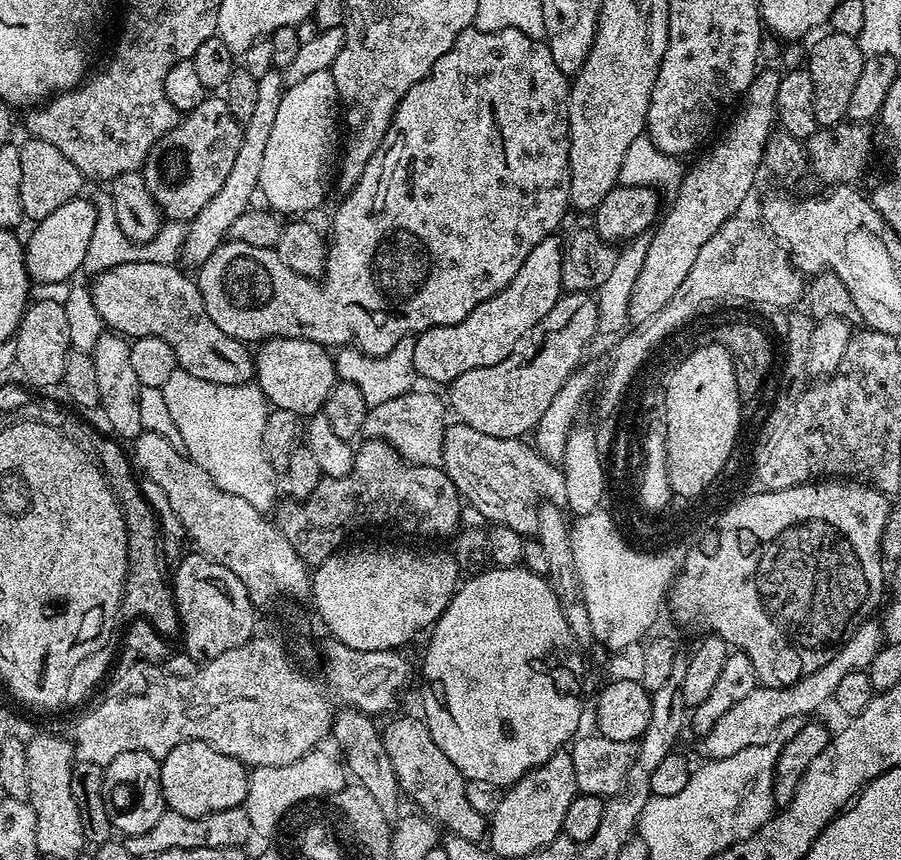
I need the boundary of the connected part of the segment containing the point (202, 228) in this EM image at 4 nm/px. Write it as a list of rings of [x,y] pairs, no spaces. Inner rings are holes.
[[[279,71],[260,72],[258,76],[258,102],[255,109],[250,113],[250,118],[243,121],[242,146],[238,146],[238,155],[234,158],[234,166],[226,182],[222,182],[222,190],[198,210],[193,220],[187,221],[188,233],[186,242],[182,246],[180,255],[185,265],[199,266],[218,250],[218,246],[228,239],[230,225],[238,214],[242,214],[253,203],[252,195],[257,195],[262,174],[262,157],[266,151],[266,142],[270,138],[270,130],[274,126],[274,117],[278,114],[278,102],[282,102],[282,94],[285,90],[283,75]]]

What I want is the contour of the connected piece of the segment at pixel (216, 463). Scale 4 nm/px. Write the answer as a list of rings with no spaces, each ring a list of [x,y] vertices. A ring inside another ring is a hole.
[[[180,367],[165,382],[164,397],[172,420],[182,434],[183,451],[193,460],[226,494],[234,494],[250,502],[254,510],[271,513],[277,503],[276,480],[278,474],[262,450],[262,430],[270,411],[267,398],[259,384],[249,382],[222,386],[218,382],[202,382]]]

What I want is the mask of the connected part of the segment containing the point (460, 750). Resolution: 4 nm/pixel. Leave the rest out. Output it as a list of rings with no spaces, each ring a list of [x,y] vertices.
[[[490,566],[477,576],[467,577],[457,587],[444,613],[432,625],[428,638],[428,649],[424,652],[424,684],[428,687],[428,693],[424,696],[422,719],[427,724],[434,742],[438,742],[438,750],[442,750],[442,754],[446,754],[446,758],[450,758],[454,766],[458,766],[465,781],[481,780],[501,786],[511,786],[522,779],[531,768],[536,768],[542,762],[546,762],[546,758],[561,751],[581,731],[580,715],[584,712],[583,706],[580,705],[580,683],[584,680],[584,656],[580,653],[583,652],[582,645],[574,638],[574,634],[570,634],[566,614],[562,614],[562,606],[558,606],[556,591],[545,577],[523,566],[519,568]]]

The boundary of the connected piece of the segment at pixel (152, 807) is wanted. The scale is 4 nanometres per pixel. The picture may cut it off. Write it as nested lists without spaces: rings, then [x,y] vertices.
[[[138,750],[118,754],[118,758],[114,758],[114,762],[107,764],[104,769],[102,798],[106,798],[106,814],[113,829],[119,835],[121,832],[121,837],[146,834],[146,830],[152,829],[154,822],[158,822],[158,818],[162,818],[166,811],[160,781],[160,761]]]

